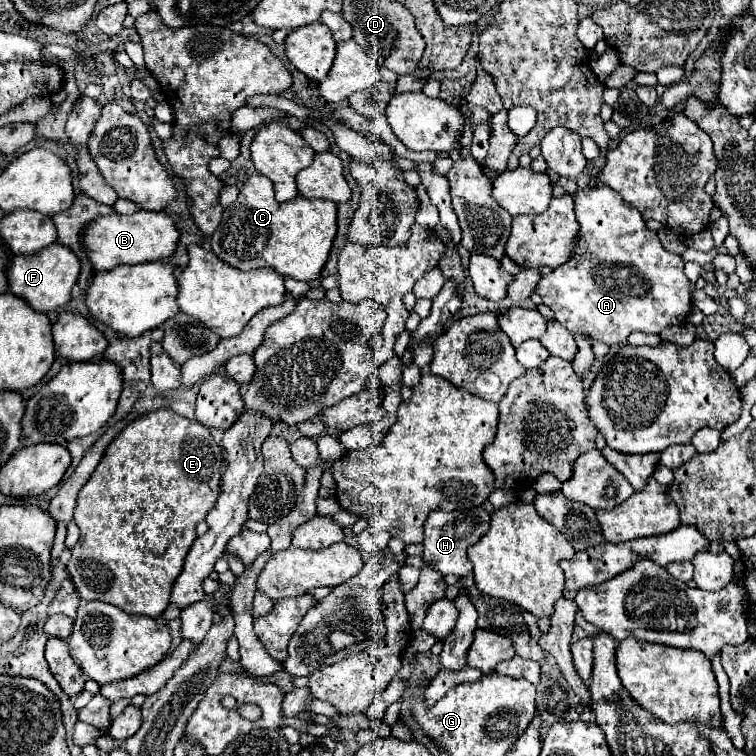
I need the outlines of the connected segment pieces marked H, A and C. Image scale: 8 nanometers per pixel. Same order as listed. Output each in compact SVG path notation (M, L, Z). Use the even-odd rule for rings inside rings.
M481 506L461 512L445 512L445 510L431 512L429 520L425 522L425 540L423 540L425 564L431 564L441 574L455 574L459 578L471 574L473 564L467 558L467 548L479 542L487 534L489 524L491 524L491 514Z
M609 186L585 188L575 196L575 214L581 226L579 240L573 258L555 268L551 274L541 278L535 292L543 298L555 312L555 320L563 324L569 332L581 332L591 340L601 340L605 344L627 344L627 336L633 330L661 334L669 326L679 326L687 320L691 312L691 282L683 272L683 260L679 254L663 250L657 232L647 230L645 220L625 202L619 192Z
M253 174L241 184L239 198L225 210L225 216L211 236L211 250L229 266L239 270L273 268L281 276L295 280L317 280L327 262L333 238L337 234L337 204L327 200L307 200L297 196L289 202L277 202L273 184Z

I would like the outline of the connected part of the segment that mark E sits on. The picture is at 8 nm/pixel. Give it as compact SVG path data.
M159 408L131 422L107 448L97 470L81 488L75 508L75 522L81 530L79 542L71 548L67 572L73 578L81 600L109 602L129 614L159 618L171 596L183 560L197 538L195 528L205 520L221 494L223 450L211 432L197 420L183 418L171 408Z

